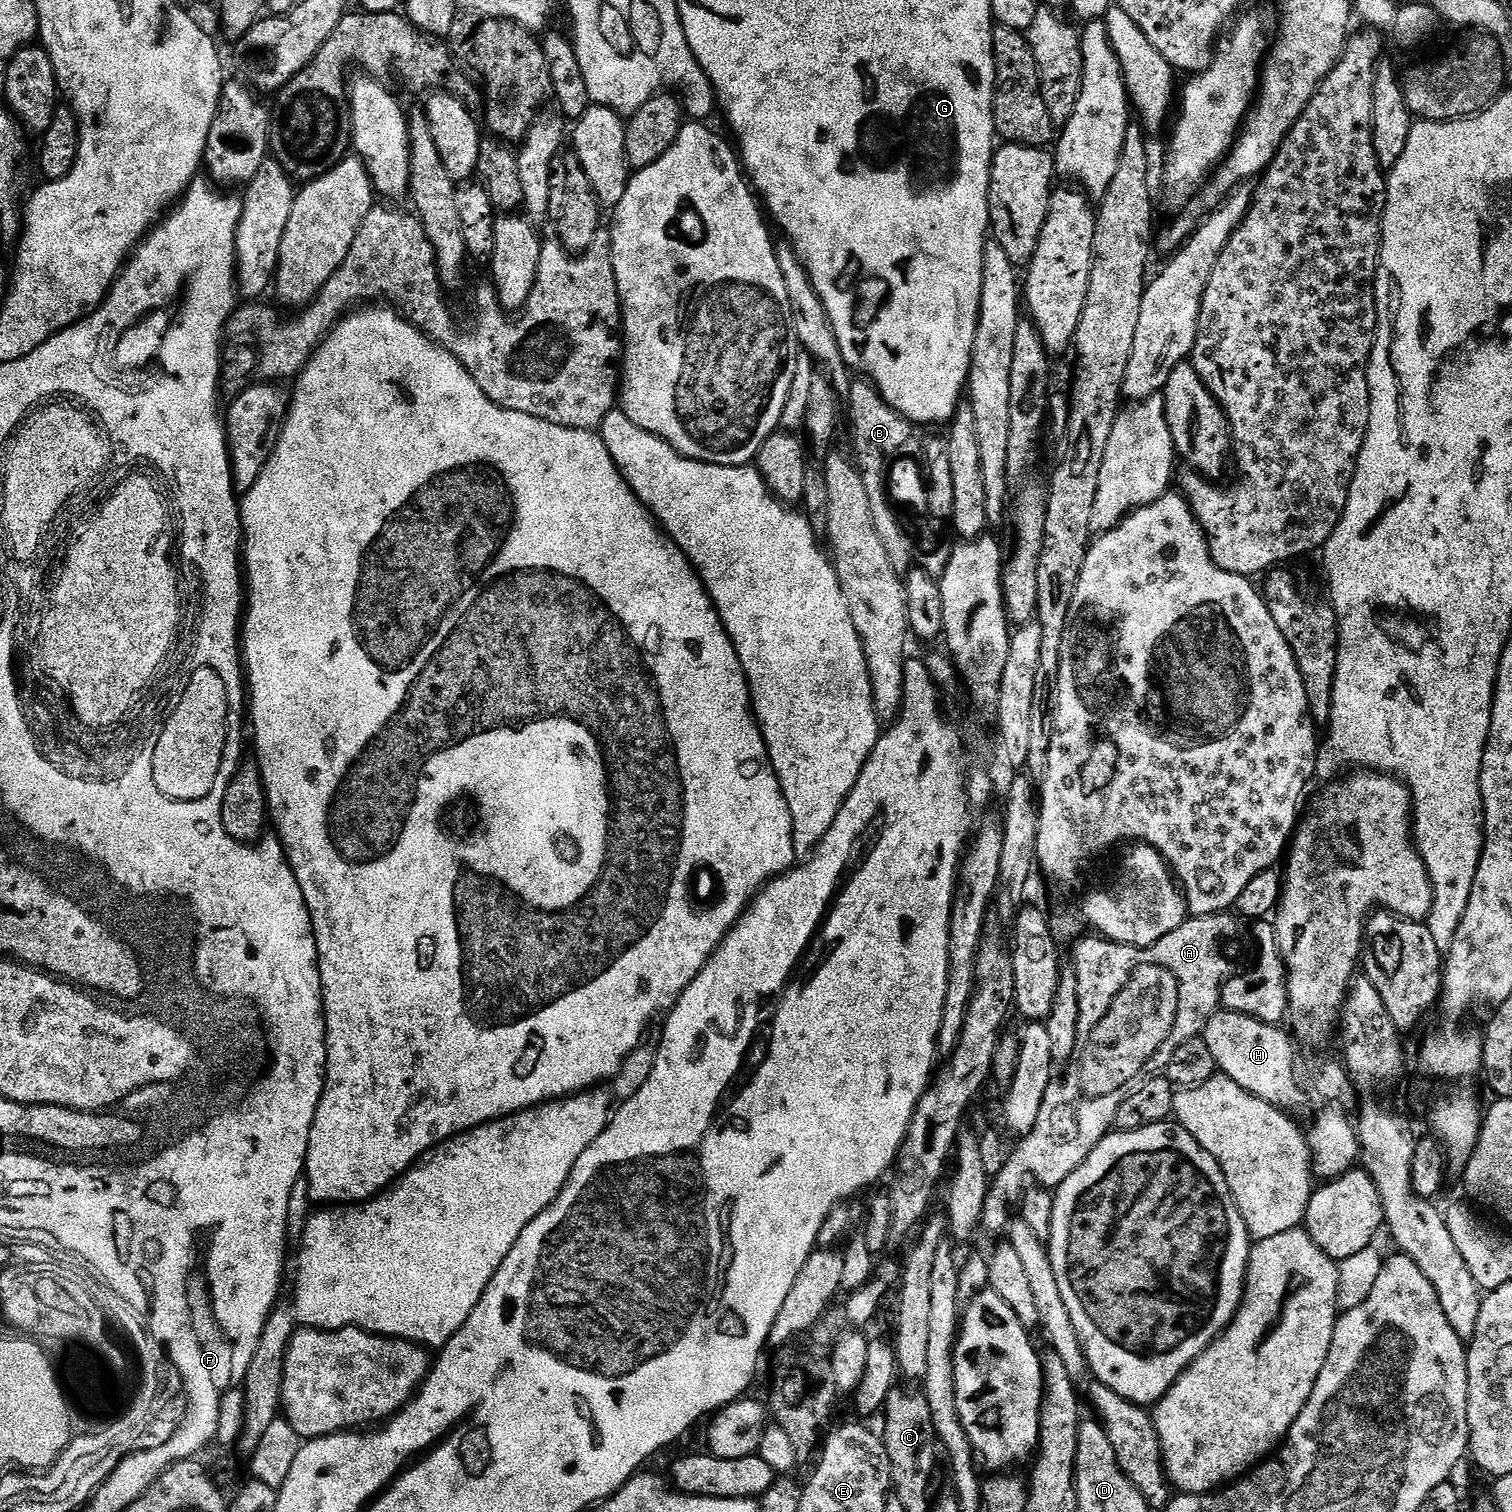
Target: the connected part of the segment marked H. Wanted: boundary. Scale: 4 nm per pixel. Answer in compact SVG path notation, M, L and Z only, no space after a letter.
M1218 1010L1204 1027L1202 1044L1214 1054L1217 1069L1243 1090L1283 1110L1291 1110L1303 1102L1304 1088L1296 1069L1298 1044L1283 1027L1258 1022L1258 1018L1246 1014Z

